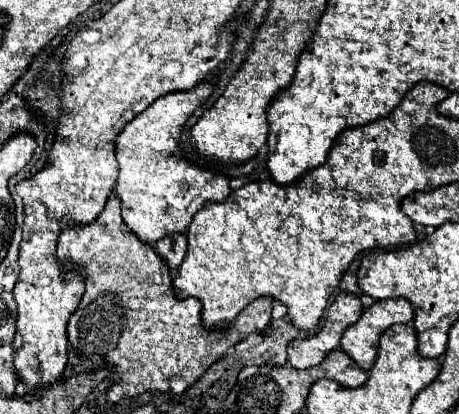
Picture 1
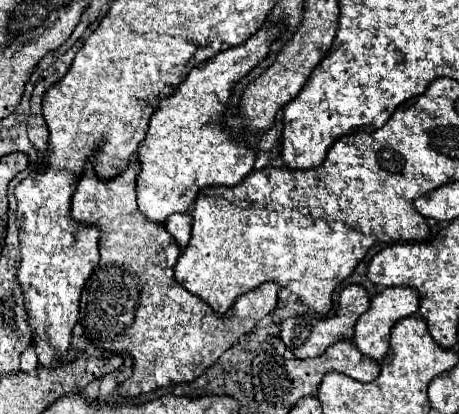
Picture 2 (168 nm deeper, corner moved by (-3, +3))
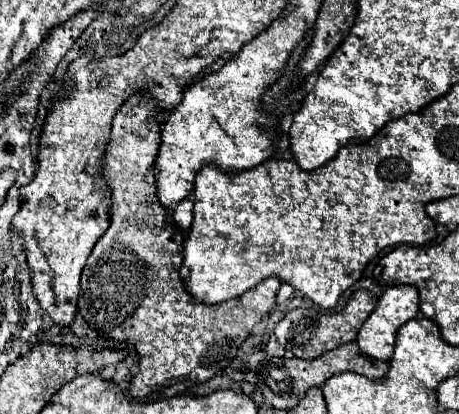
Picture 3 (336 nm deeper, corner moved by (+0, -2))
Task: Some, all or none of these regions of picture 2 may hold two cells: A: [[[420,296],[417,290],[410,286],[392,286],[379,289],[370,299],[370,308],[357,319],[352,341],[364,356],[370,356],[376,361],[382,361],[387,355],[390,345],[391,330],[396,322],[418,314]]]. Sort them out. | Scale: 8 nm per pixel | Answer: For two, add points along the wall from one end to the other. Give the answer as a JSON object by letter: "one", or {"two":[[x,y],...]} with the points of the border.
{"A":"one"}

